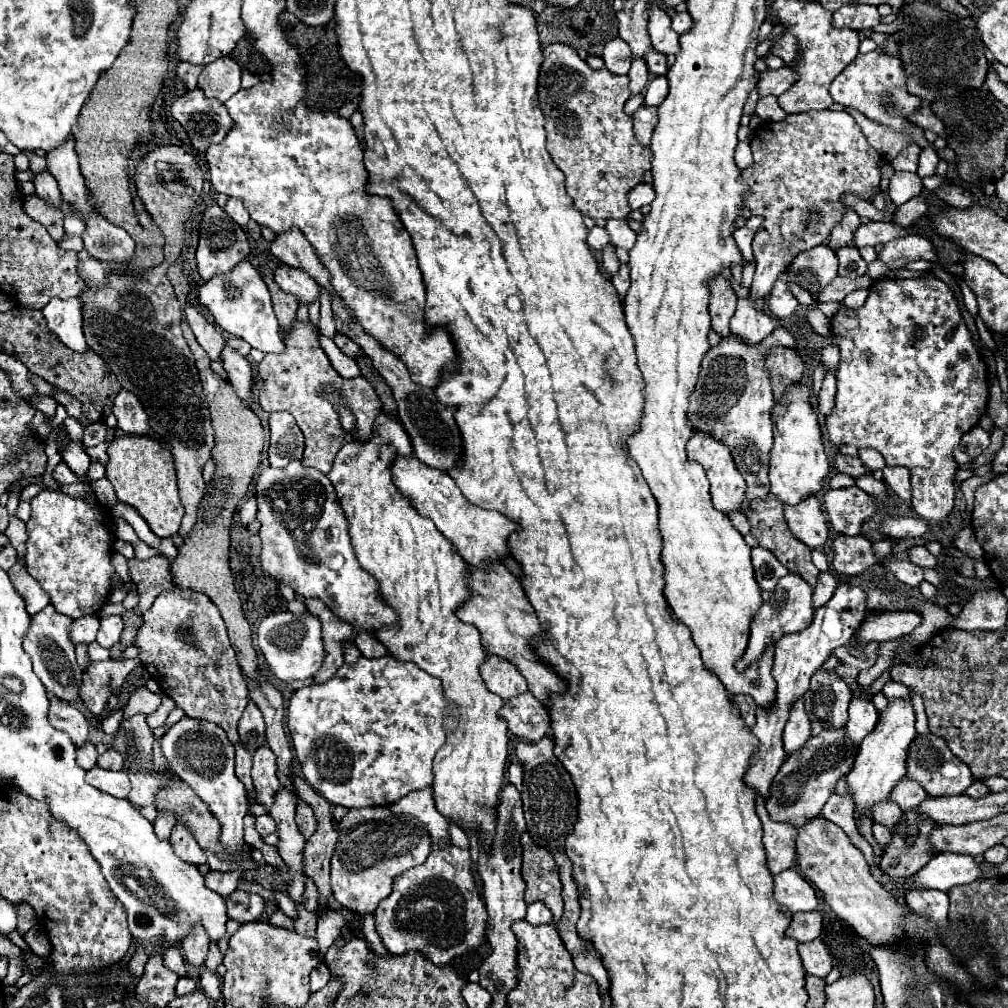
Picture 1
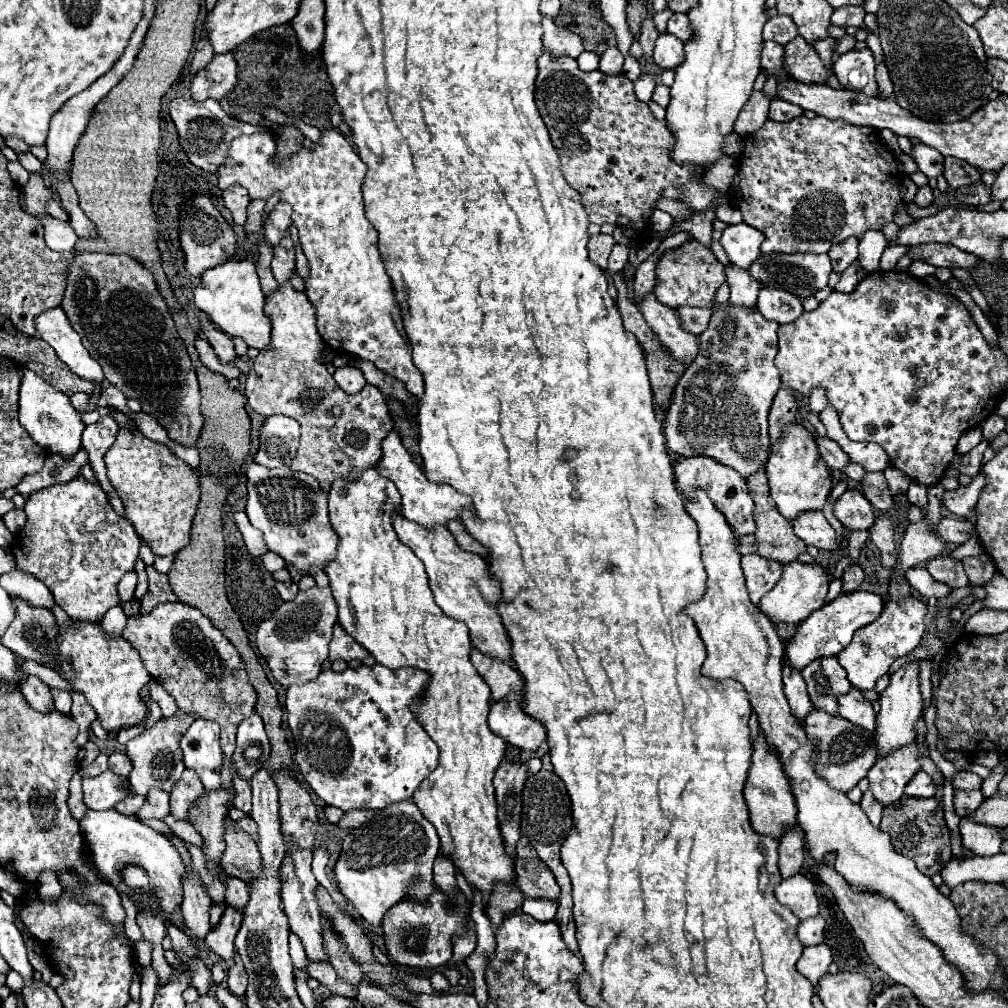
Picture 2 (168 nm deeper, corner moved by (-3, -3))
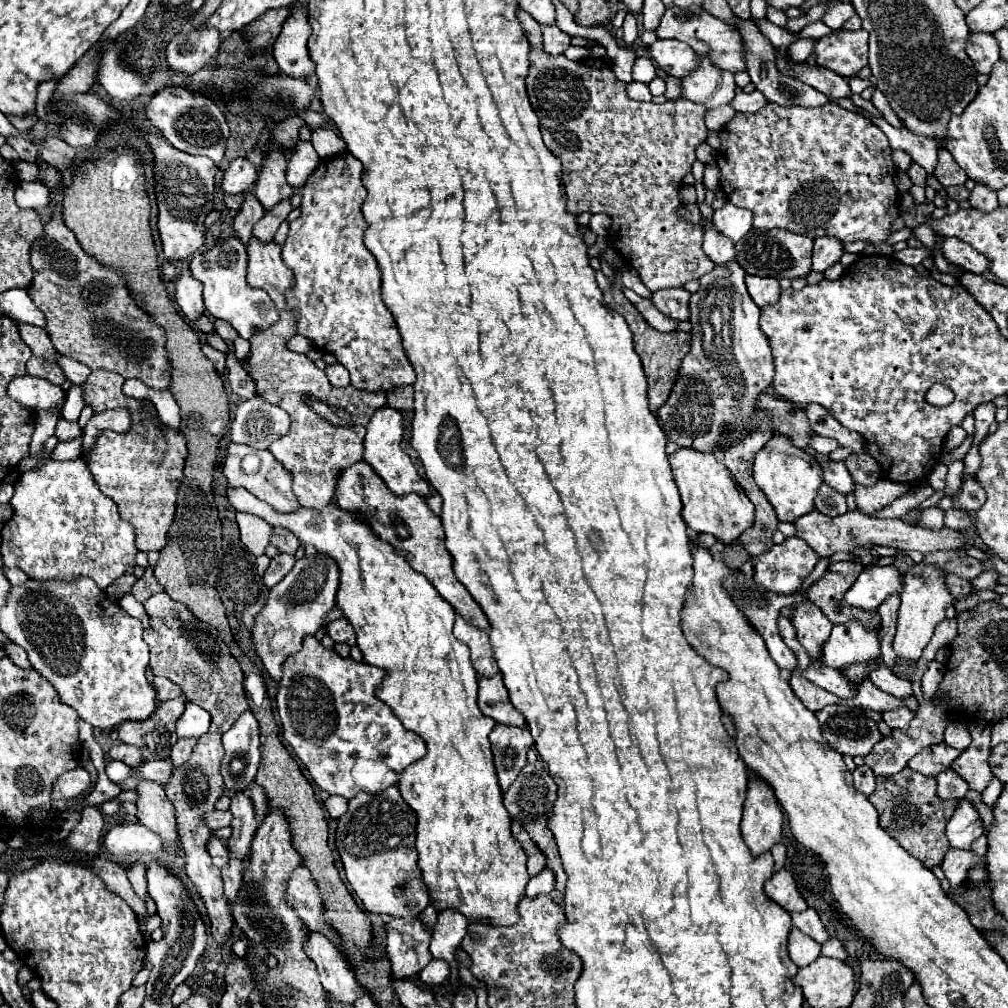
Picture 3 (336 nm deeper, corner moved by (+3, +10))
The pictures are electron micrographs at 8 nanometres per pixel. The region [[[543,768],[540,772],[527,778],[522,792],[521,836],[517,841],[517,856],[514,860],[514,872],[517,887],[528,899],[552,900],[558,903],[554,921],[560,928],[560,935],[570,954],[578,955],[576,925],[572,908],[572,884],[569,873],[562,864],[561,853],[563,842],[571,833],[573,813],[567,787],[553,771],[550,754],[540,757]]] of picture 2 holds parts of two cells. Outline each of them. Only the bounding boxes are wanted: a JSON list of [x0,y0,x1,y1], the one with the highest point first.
[[521,754,579,955],[514,836,560,902]]

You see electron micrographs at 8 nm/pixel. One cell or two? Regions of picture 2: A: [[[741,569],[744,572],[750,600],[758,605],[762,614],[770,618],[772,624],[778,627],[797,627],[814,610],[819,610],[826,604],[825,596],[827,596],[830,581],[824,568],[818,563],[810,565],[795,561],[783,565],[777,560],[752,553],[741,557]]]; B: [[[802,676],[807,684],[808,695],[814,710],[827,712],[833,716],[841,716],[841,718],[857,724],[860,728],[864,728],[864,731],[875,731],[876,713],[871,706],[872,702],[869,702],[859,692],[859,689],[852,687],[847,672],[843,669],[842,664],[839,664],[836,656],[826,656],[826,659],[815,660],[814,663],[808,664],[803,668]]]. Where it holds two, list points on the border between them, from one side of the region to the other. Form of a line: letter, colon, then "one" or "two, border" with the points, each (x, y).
A: two, border (783, 565), (780, 578), (758, 604)
B: two, border (852, 687), (837, 699), (838, 715)

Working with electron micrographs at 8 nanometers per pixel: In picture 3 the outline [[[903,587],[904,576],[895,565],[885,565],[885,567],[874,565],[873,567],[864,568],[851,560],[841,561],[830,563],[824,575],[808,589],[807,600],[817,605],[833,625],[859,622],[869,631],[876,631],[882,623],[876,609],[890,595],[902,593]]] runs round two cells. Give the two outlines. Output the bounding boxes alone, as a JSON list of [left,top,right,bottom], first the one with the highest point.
[[807,560,882,631],[843,565,904,612]]

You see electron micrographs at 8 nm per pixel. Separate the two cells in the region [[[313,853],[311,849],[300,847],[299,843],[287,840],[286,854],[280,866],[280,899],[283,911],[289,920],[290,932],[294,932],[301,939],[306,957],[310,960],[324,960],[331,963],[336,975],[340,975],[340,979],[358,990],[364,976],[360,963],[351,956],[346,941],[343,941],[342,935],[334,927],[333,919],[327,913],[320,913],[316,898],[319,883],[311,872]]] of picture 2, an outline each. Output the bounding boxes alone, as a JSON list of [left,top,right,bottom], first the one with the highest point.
[[280,840,328,961],[320,913,364,990]]

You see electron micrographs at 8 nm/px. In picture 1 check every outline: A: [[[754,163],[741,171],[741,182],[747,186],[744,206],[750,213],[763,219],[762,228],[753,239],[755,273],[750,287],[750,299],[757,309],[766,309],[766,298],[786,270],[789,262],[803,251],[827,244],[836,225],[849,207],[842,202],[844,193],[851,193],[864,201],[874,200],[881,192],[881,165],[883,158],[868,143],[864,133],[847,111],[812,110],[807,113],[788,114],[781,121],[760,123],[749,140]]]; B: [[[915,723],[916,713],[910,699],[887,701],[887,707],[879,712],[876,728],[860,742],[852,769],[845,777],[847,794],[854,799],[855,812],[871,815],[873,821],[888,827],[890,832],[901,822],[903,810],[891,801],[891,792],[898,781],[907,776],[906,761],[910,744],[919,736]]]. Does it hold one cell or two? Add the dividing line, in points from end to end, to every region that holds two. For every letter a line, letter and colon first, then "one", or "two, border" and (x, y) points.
A: one
B: two, border (890, 798), (880, 800), (870, 810), (870, 814)

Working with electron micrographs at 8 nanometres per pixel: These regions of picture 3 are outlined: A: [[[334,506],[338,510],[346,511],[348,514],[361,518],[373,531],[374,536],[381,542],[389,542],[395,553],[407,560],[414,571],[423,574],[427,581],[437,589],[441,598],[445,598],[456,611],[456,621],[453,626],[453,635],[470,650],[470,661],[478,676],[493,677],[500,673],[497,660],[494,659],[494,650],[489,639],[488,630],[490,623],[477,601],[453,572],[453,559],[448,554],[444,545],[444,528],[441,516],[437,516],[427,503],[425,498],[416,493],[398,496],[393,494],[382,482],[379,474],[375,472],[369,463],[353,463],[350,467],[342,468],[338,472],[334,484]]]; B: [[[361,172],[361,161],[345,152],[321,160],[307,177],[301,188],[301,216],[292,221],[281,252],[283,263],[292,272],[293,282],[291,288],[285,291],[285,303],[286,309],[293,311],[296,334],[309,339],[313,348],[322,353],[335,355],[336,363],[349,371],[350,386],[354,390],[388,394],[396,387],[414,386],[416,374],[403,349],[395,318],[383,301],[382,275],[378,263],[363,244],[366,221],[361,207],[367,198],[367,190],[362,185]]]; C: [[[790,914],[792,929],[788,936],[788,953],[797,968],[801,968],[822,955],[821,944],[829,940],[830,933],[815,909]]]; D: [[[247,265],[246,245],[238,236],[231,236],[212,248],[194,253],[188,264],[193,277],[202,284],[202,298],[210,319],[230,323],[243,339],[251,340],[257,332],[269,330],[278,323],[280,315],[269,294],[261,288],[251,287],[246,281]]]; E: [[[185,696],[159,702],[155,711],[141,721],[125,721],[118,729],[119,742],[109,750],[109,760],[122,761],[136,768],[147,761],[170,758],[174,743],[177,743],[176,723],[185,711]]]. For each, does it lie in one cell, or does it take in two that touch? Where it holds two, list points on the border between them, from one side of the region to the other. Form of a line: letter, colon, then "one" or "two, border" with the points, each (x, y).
A: two, border (456, 614), (459, 613), (467, 622), (486, 631)
B: one
C: two, border (792, 926), (794, 925), (820, 944)
D: one
E: two, border (119, 742), (122, 741), (135, 746), (146, 761)

